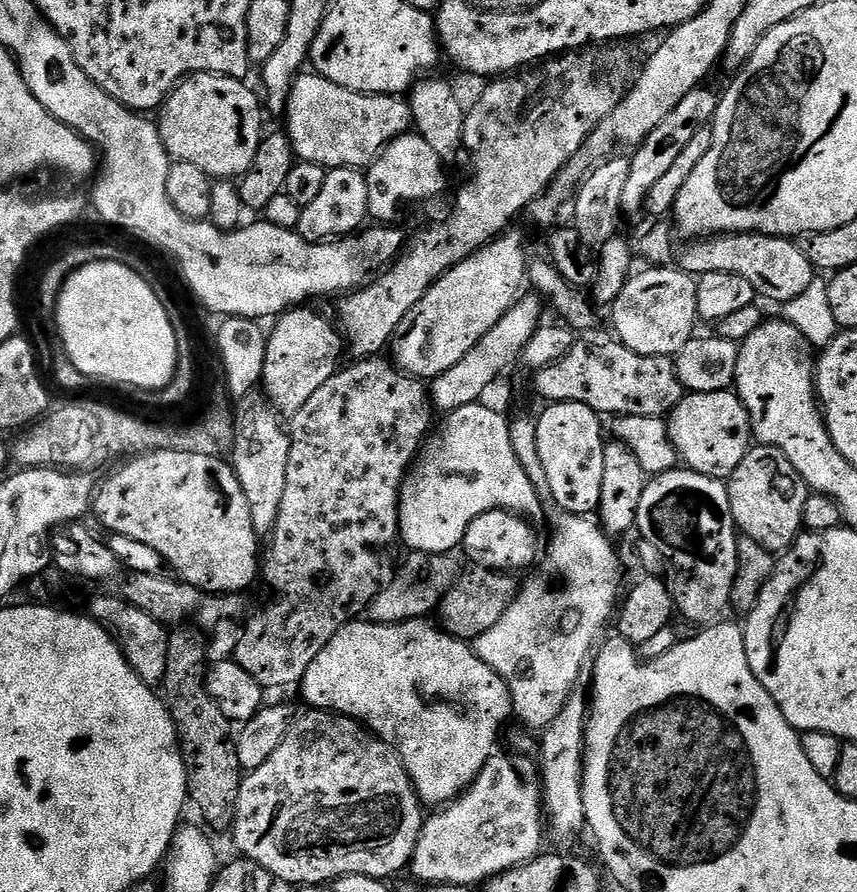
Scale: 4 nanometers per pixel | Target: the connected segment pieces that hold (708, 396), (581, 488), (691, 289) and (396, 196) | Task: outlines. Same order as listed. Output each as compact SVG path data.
M735 391L716 393L688 392L667 417L668 433L677 457L689 469L715 480L727 481L738 470L738 462L753 447L752 423L746 406Z
M582 402L549 403L548 408L536 420L538 454L542 458L542 467L546 469L546 479L550 481L550 494L555 507L570 514L586 516L595 513L600 506L602 490L602 470L604 469L605 437L600 437L601 417L590 406Z
M648 266L645 269L645 272L629 275L626 286L622 286L622 294L610 305L615 339L634 350L634 354L675 357L697 331L697 277L678 266Z
M405 134L390 141L366 172L369 217L384 226L400 222L396 220L402 219L419 200L432 200L443 190L444 169L445 165L424 137Z

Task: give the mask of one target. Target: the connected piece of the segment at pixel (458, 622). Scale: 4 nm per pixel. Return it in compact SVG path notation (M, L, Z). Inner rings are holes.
M479 566L471 569L473 572L457 575L454 586L442 598L438 609L438 624L449 636L465 642L475 642L479 636L486 634L502 614L514 601L518 591L518 580L515 575L505 574L490 568Z

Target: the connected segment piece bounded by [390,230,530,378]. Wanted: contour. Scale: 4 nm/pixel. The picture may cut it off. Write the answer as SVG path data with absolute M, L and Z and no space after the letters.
M513 230L505 231L503 234L485 244L483 248L455 264L450 271L442 274L438 282L426 290L422 302L402 318L400 330L392 338L390 345L390 356L401 372L407 372L410 376L417 378L431 378L450 370L478 343L482 337L509 312L521 295L520 287L526 284L526 273L529 268L529 257L524 257L524 240Z

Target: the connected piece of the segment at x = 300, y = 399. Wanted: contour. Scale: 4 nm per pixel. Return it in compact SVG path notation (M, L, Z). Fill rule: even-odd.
M295 306L281 313L272 324L276 325L267 333L265 366L262 367L261 374L262 391L272 407L284 418L295 416L298 410L302 410L302 406L306 406L306 401L314 395L314 390L319 390L325 382L330 382L330 378L341 367L340 355L345 355L346 352L346 340L341 329L335 323L332 325L322 313L308 307L312 306Z

